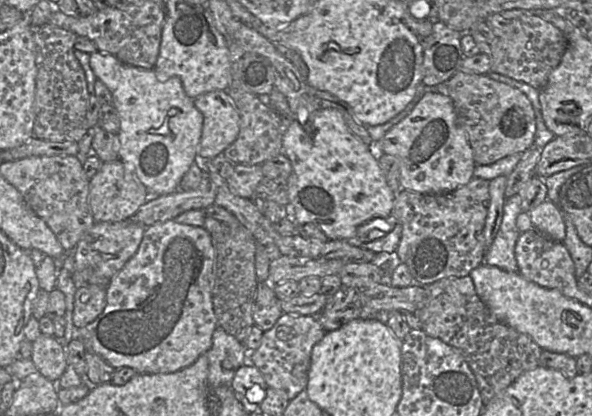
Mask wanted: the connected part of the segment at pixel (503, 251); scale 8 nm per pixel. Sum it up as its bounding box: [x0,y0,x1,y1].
[484,194,521,272]

